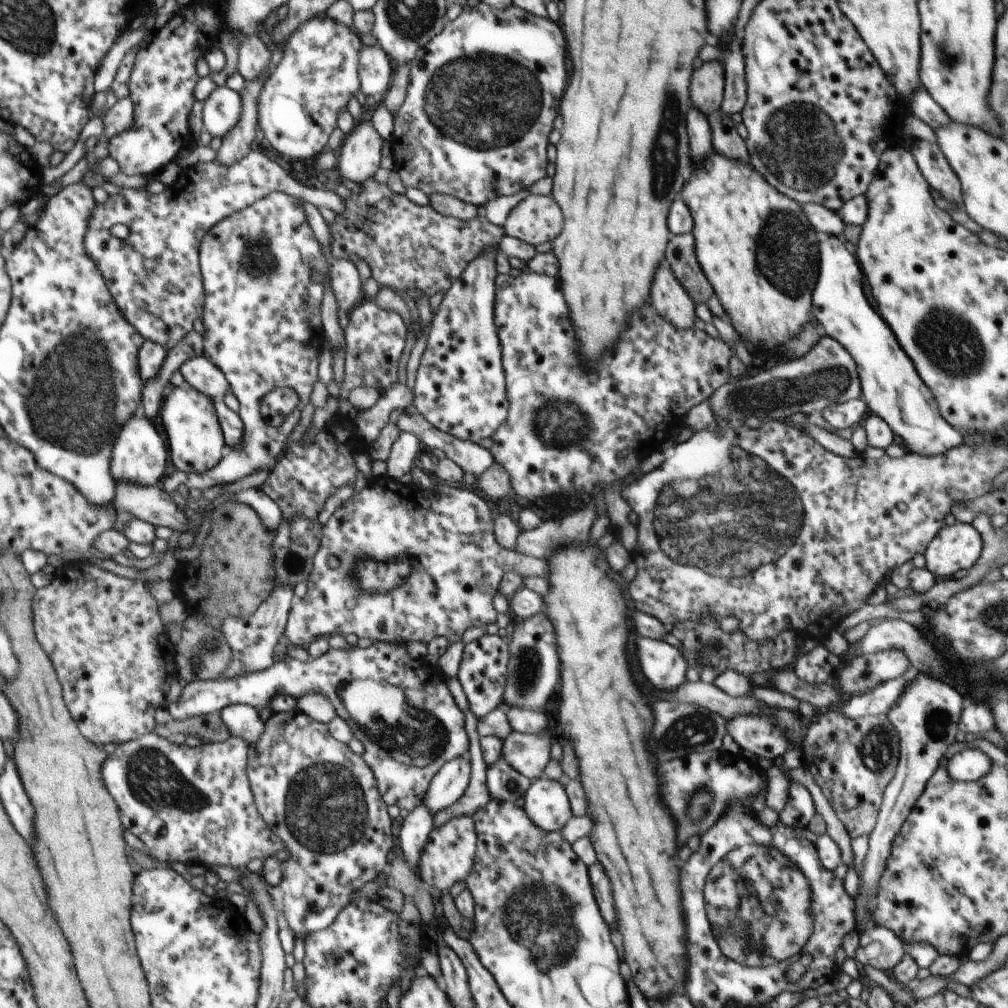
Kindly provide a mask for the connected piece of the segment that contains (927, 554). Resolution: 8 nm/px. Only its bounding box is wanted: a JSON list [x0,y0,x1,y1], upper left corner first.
[923,524,983,581]

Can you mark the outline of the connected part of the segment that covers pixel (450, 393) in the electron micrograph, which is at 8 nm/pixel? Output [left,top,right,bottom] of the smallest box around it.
[413,245,509,443]

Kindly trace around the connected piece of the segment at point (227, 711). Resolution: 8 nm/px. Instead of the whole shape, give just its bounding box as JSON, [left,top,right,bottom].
[218,703,265,747]

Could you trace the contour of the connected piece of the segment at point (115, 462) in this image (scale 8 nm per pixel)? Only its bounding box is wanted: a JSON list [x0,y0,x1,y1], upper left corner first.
[112,411,166,486]

